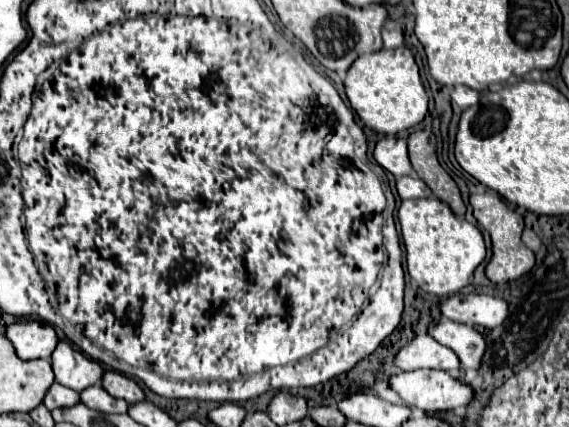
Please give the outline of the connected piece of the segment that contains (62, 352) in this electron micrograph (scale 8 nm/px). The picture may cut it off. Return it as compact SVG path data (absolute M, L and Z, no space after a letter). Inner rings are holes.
M59 342L53 352L53 372L55 380L59 380L63 386L83 392L85 388L99 384L105 370L85 352L73 348L67 342Z

